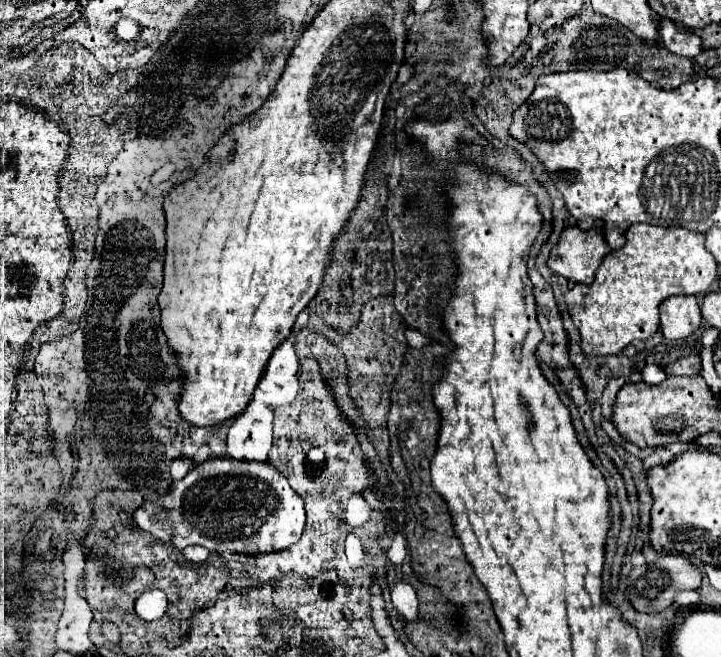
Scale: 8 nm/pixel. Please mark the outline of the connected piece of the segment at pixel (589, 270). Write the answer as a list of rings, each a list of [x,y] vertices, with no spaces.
[[[567,226],[559,236],[557,246],[551,250],[547,266],[567,280],[591,284],[607,252],[611,250],[601,228],[583,232],[577,226]]]

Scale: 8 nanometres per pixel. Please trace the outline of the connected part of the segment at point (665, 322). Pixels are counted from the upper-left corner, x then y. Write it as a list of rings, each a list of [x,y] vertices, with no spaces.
[[[673,296],[661,302],[661,332],[667,340],[685,340],[701,328],[701,310],[695,296]]]

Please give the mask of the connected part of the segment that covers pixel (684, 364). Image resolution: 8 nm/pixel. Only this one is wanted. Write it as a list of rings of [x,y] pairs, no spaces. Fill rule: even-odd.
[[[691,354],[687,358],[679,358],[679,360],[671,362],[671,364],[661,366],[661,368],[665,368],[667,376],[695,376],[699,372],[701,364],[699,364],[699,356]]]

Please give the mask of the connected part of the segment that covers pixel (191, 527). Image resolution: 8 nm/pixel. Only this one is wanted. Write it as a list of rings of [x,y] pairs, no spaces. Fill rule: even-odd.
[[[217,458],[209,464],[193,466],[185,478],[173,484],[173,492],[157,496],[151,502],[145,502],[133,514],[137,526],[145,532],[151,532],[155,538],[173,544],[183,550],[185,546],[199,544],[205,546],[211,554],[235,556],[235,554],[267,554],[285,550],[295,544],[305,528],[305,508],[299,494],[289,486],[287,478],[273,470],[267,462],[239,462],[233,458]],[[165,508],[165,514],[159,510]]]

